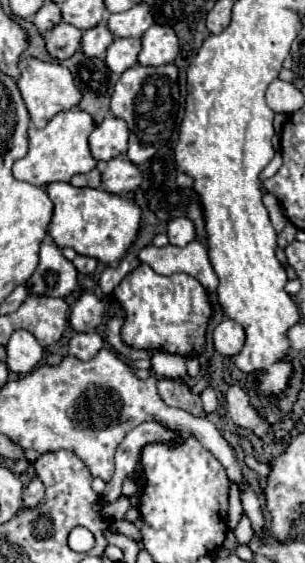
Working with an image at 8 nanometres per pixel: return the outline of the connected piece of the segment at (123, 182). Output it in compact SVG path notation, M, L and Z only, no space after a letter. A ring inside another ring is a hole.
M116 156L108 162L108 168L102 174L102 184L112 194L126 194L138 188L142 182L142 170L130 162L126 156Z

